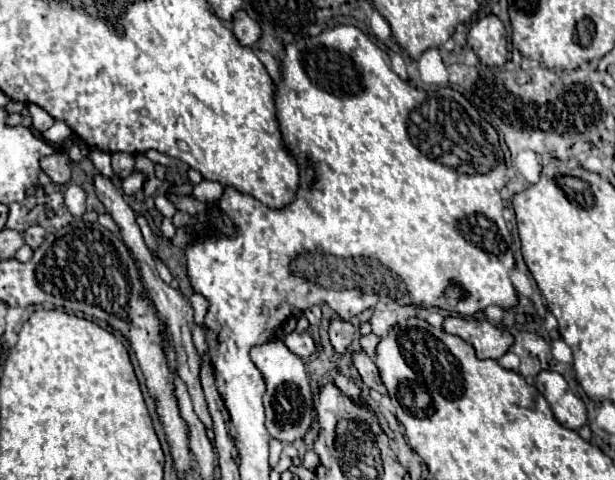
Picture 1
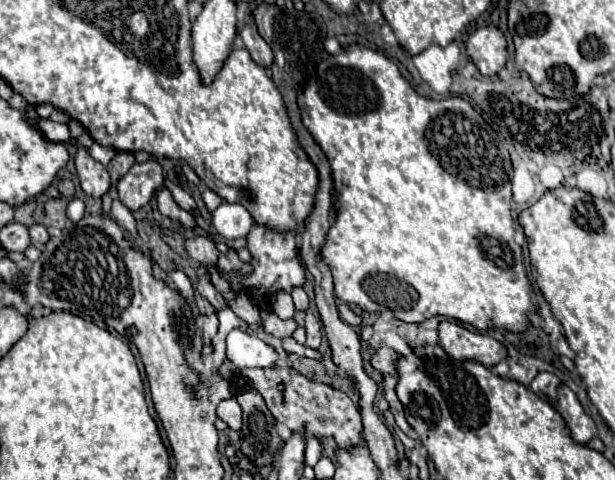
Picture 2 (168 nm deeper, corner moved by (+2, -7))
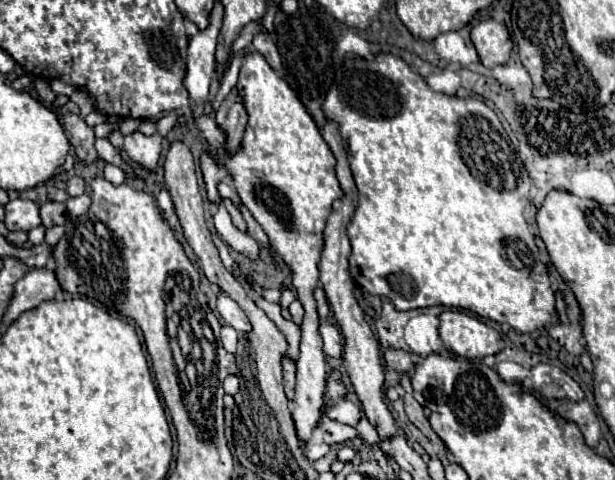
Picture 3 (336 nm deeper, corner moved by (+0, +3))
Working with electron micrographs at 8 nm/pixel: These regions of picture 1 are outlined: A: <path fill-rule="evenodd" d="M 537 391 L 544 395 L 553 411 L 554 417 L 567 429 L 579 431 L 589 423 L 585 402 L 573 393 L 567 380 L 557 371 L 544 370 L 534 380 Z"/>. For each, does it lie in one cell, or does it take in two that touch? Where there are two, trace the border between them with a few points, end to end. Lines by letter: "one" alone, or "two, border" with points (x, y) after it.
A: one

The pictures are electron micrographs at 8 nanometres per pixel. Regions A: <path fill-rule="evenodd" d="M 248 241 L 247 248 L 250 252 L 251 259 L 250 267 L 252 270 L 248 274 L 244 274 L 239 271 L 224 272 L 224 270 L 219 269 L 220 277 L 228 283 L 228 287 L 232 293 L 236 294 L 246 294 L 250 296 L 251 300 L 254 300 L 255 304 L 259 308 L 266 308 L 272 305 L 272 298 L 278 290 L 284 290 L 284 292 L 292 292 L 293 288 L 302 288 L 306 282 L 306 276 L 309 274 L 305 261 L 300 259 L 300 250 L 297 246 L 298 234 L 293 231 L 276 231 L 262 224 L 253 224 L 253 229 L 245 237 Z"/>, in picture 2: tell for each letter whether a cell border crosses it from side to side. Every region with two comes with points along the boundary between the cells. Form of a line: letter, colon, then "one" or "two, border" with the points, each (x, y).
A: one

